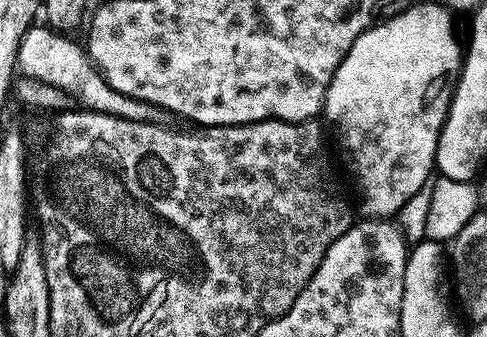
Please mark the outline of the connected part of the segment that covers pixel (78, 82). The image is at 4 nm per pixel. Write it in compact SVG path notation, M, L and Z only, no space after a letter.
M33 25L22 37L18 67L25 76L47 84L49 88L56 88L65 96L73 95L81 99L85 108L101 111L110 115L118 115L121 119L133 121L152 121L157 118L157 108L143 99L134 99L114 89L101 74L100 68L93 62L91 56L83 46L76 47L76 43L64 33L57 33L48 25Z

